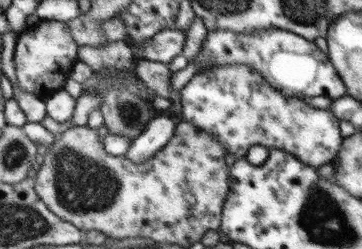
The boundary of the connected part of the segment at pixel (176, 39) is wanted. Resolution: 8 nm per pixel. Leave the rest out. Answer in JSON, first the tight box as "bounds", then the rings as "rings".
{"bounds":[134,28,186,64],"rings":[[[166,28],[148,41],[134,45],[134,51],[139,59],[168,64],[176,55],[183,53],[186,36],[186,30]]]}

